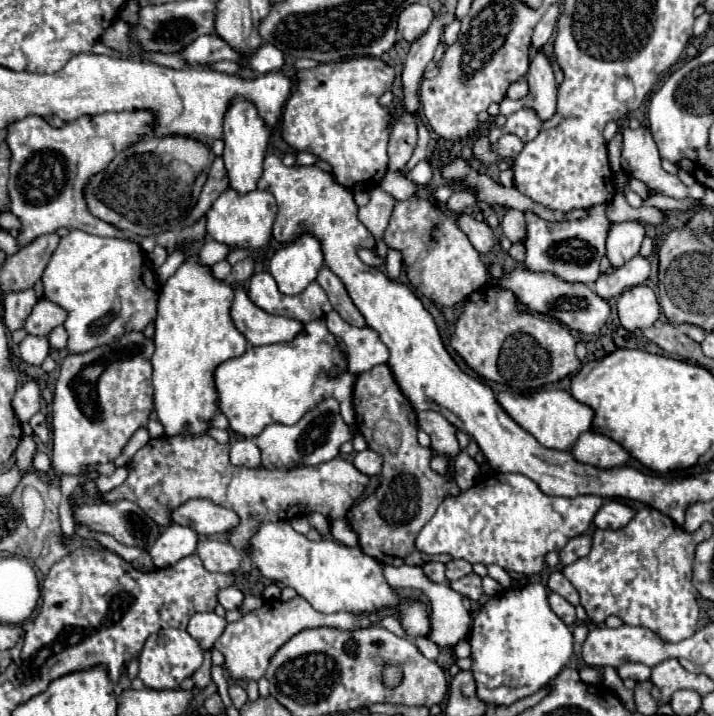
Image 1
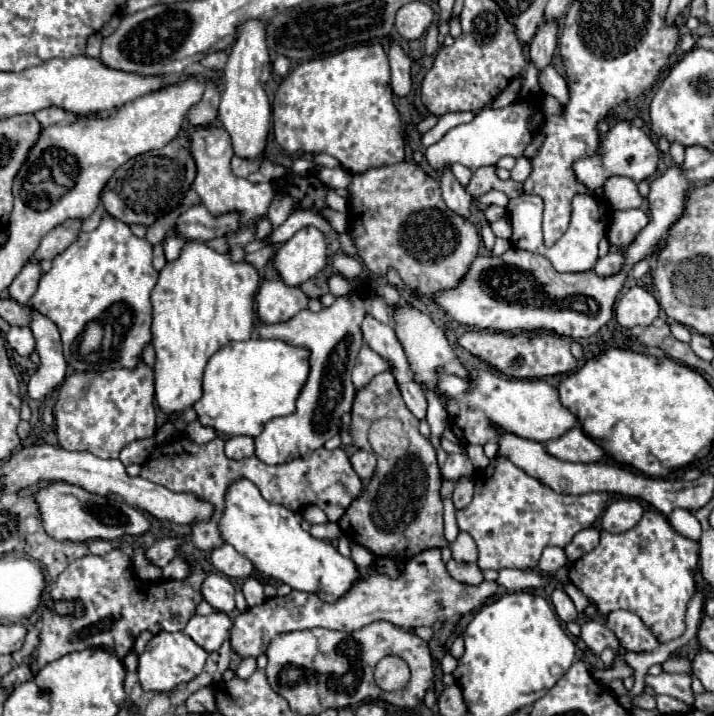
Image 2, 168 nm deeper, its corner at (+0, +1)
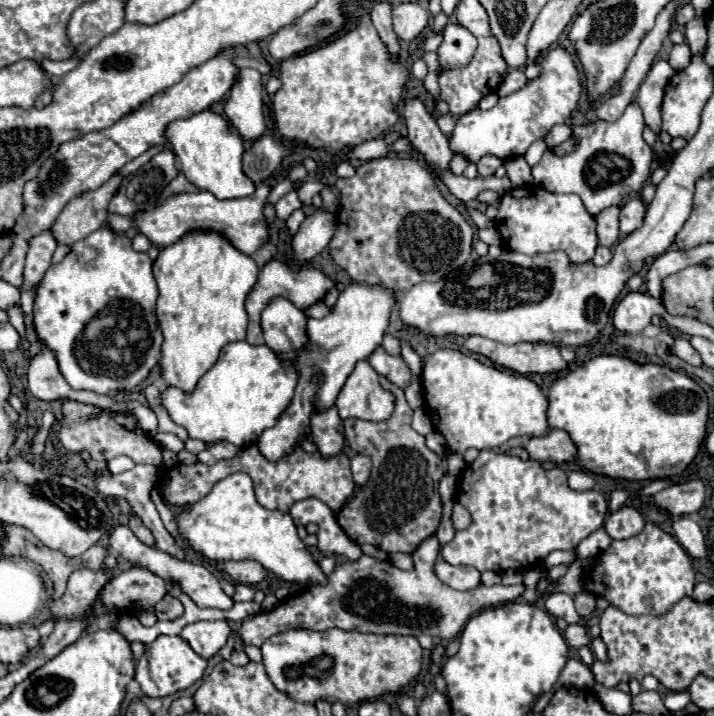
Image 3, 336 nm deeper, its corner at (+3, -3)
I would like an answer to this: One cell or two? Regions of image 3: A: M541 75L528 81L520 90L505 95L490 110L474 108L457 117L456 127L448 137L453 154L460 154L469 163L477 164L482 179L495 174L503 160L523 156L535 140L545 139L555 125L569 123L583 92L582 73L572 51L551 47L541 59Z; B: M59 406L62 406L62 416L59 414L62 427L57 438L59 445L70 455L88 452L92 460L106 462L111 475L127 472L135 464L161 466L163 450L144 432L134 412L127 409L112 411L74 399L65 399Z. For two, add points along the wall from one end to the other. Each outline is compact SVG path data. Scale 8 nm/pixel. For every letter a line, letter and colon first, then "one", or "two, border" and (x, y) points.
A: two, border (502, 160), (489, 154), (484, 155), (477, 163)
B: two, border (107, 463), (114, 456), (120, 454), (127, 455), (135, 463)

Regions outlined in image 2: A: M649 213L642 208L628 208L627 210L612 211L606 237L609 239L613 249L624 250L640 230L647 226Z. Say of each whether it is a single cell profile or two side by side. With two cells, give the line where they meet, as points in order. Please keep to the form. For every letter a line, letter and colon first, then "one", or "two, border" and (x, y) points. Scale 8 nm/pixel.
A: one

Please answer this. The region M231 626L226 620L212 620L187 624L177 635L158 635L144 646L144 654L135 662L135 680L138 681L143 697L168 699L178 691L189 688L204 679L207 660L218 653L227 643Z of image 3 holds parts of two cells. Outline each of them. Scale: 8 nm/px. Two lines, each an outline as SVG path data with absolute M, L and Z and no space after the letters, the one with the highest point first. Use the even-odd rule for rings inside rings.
M212 620L187 624L179 635L196 654L207 661L226 645L230 633L228 621Z
M158 635L152 638L150 644L144 646L144 654L135 662L135 680L138 681L143 697L168 699L178 691L189 688L197 681L204 679L207 661L192 650L188 642L180 635Z

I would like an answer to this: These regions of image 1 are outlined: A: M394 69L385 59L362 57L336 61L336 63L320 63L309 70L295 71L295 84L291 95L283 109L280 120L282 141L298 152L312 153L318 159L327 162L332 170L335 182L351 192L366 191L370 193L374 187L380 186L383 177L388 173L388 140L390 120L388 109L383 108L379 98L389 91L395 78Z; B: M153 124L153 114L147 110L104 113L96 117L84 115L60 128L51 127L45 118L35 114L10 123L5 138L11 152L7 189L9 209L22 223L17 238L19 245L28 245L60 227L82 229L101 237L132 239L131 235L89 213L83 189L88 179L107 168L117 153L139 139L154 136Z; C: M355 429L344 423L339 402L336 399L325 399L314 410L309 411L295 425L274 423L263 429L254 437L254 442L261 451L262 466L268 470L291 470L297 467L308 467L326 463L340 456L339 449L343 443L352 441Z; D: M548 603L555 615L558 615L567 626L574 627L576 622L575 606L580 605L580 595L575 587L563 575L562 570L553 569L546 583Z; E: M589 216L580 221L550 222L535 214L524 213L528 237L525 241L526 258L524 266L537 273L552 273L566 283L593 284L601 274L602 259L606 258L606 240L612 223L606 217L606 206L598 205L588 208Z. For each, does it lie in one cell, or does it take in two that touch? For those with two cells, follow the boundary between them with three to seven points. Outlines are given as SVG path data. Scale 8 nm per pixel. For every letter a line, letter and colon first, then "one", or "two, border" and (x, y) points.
A: one
B: one
C: one
D: two, border (549, 591), (560, 594), (574, 606)
E: one

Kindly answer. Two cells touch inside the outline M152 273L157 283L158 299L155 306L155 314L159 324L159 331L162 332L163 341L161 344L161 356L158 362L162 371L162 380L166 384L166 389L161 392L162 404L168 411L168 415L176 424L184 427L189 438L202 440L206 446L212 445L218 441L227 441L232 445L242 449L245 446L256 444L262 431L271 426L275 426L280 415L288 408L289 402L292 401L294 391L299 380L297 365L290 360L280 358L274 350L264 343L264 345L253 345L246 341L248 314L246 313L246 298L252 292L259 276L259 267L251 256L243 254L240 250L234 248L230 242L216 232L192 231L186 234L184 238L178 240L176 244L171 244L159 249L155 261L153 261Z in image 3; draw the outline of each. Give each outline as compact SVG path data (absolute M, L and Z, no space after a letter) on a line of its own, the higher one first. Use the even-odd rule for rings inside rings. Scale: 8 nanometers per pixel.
M192 231L176 244L159 249L152 273L158 288L155 314L163 336L158 362L162 380L166 387L192 394L225 344L247 338L245 303L258 281L259 267L220 234Z
M244 339L225 344L220 350L215 364L203 374L192 394L184 394L175 387L167 387L161 392L161 398L170 418L187 430L189 438L202 440L206 446L218 441L227 441L242 449L245 446L256 444L263 430L275 426L280 415L292 401L298 380L299 372L295 363L280 358L265 343L264 345L253 345Z

